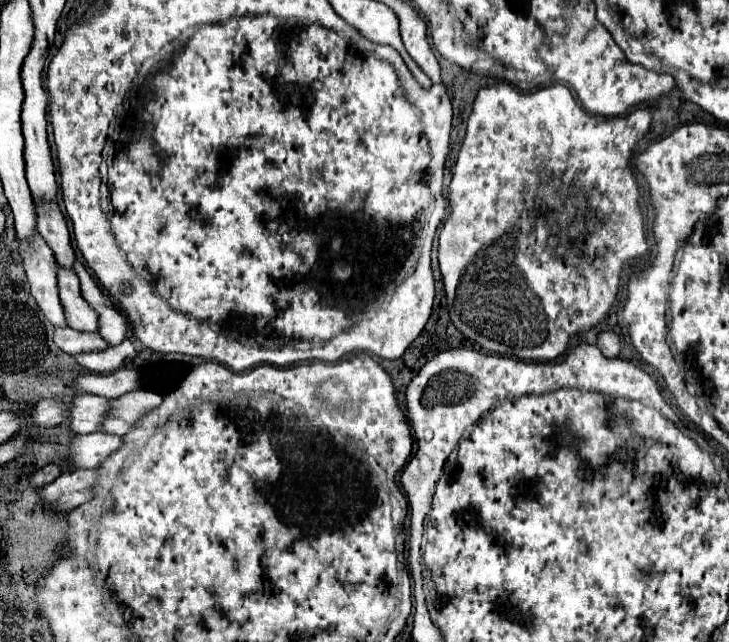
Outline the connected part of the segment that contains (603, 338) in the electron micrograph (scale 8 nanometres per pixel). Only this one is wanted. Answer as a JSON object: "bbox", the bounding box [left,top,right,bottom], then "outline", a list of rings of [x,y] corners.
{"bbox":[597,332,621,358],"outline":[[[603,332],[599,334],[599,342],[597,342],[599,350],[607,356],[607,358],[617,358],[621,352],[621,340],[615,332]]]}

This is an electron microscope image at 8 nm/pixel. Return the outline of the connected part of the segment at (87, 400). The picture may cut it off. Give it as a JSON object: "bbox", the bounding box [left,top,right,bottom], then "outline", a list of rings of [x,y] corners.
{"bbox":[71,394,111,434],"outline":[[[79,394],[71,402],[71,430],[75,434],[99,432],[109,412],[111,400],[95,394]]]}

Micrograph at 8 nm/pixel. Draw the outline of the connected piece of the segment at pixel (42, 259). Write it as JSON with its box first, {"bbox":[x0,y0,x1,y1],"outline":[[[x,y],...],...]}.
{"bbox":[19,234,67,328],"outline":[[[37,234],[33,248],[19,240],[19,250],[23,256],[25,274],[31,284],[31,296],[37,300],[39,308],[55,328],[67,328],[67,318],[63,304],[59,300],[57,286],[57,260],[45,238]]]}

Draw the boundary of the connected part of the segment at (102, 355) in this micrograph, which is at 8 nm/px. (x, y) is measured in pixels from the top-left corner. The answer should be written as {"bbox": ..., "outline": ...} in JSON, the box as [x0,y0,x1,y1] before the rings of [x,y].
{"bbox":[75,340,137,374],"outline":[[[125,340],[125,342],[121,342],[121,346],[111,346],[109,350],[93,352],[93,354],[79,354],[75,360],[89,372],[109,374],[109,372],[123,368],[125,362],[133,360],[135,356],[137,356],[135,346],[129,340]]]}

